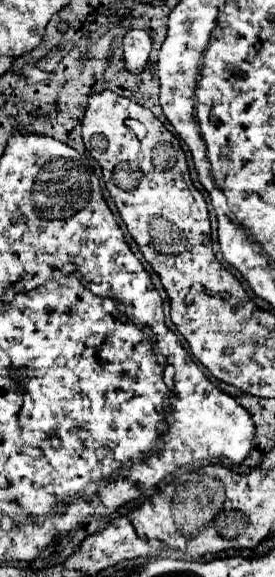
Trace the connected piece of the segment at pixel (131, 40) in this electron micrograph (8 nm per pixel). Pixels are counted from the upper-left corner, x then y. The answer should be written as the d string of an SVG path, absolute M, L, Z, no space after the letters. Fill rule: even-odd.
M131 30L123 36L125 56L139 56L139 64L147 64L151 52L151 38L145 30Z

